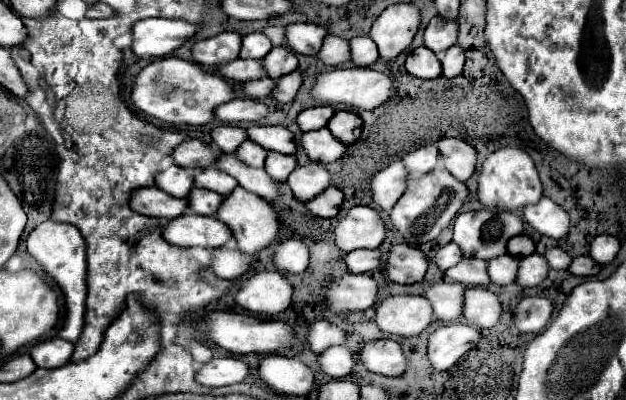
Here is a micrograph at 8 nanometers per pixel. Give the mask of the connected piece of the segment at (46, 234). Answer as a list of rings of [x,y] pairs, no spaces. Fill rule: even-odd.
[[[46,220],[40,226],[36,226],[28,240],[26,240],[26,250],[30,256],[34,256],[42,268],[56,280],[60,290],[64,292],[66,300],[66,320],[64,326],[60,328],[58,336],[76,342],[84,330],[84,314],[86,314],[86,294],[88,294],[88,284],[86,284],[86,242],[80,234],[80,230],[72,224],[60,224],[54,220]]]

